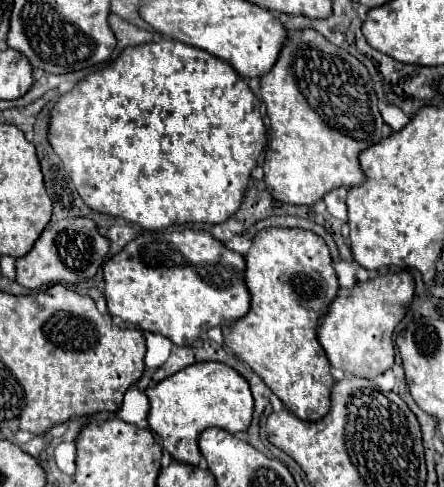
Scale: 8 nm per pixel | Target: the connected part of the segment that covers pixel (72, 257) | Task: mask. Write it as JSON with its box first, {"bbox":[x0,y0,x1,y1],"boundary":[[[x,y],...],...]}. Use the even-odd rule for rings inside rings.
{"bbox":[15,217,109,289],"boundary":[[[79,217],[49,223],[41,237],[35,241],[33,249],[15,261],[17,283],[25,289],[41,289],[51,283],[83,283],[95,277],[107,253],[109,241],[103,235],[99,235],[91,219]]]}

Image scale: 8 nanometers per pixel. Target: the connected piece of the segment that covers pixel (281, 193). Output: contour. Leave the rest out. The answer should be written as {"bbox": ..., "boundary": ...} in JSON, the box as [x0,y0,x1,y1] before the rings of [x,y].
{"bbox":[261,29,383,205],"boundary":[[[301,29],[297,35],[289,33],[273,69],[267,75],[261,75],[261,101],[267,107],[271,125],[271,137],[263,161],[263,181],[277,201],[313,205],[335,187],[363,183],[359,153],[381,141],[383,119],[377,107],[371,75],[359,59],[329,43],[315,29]]]}

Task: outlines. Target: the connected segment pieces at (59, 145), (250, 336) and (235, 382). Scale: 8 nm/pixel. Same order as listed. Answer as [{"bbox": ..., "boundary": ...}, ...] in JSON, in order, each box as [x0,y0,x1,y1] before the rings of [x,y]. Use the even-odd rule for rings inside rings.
[{"bbox":[47,39,267,229],"boundary":[[[159,39],[135,47],[125,47],[121,55],[105,65],[101,71],[87,75],[83,81],[79,81],[69,93],[61,95],[51,109],[51,119],[49,119],[49,133],[47,133],[49,145],[53,151],[61,157],[63,169],[69,173],[77,193],[81,195],[83,203],[91,207],[93,211],[107,213],[113,217],[121,217],[127,223],[137,223],[143,229],[165,229],[171,225],[181,225],[181,223],[223,223],[231,217],[231,213],[237,211],[243,199],[243,191],[249,183],[251,171],[257,167],[261,151],[267,145],[267,131],[261,119],[261,101],[255,97],[255,93],[247,87],[247,83],[235,73],[233,67],[227,63],[219,61],[217,57],[209,55],[207,51],[173,41],[173,39]]]},{"bbox":[221,227,339,421],"boundary":[[[267,227],[267,229],[261,229],[253,237],[253,245],[243,257],[247,263],[245,285],[251,295],[251,309],[245,317],[227,323],[221,329],[225,345],[263,379],[263,383],[283,401],[283,405],[293,415],[305,421],[321,419],[323,415],[327,415],[331,407],[329,393],[335,383],[335,379],[329,373],[331,365],[325,357],[323,347],[317,341],[319,321],[327,313],[329,303],[335,299],[339,291],[339,283],[337,283],[335,269],[331,265],[329,249],[325,241],[313,231]]]},{"bbox":[145,363,253,465],"boundary":[[[193,363],[177,371],[175,375],[159,381],[157,385],[147,387],[145,395],[149,399],[149,415],[147,415],[149,429],[163,439],[163,449],[167,449],[173,459],[189,463],[189,465],[197,465],[201,459],[201,453],[197,447],[197,437],[201,435],[201,431],[209,427],[221,427],[229,433],[239,433],[239,431],[247,431],[253,419],[253,395],[251,395],[249,383],[235,369],[223,363]]]}]

